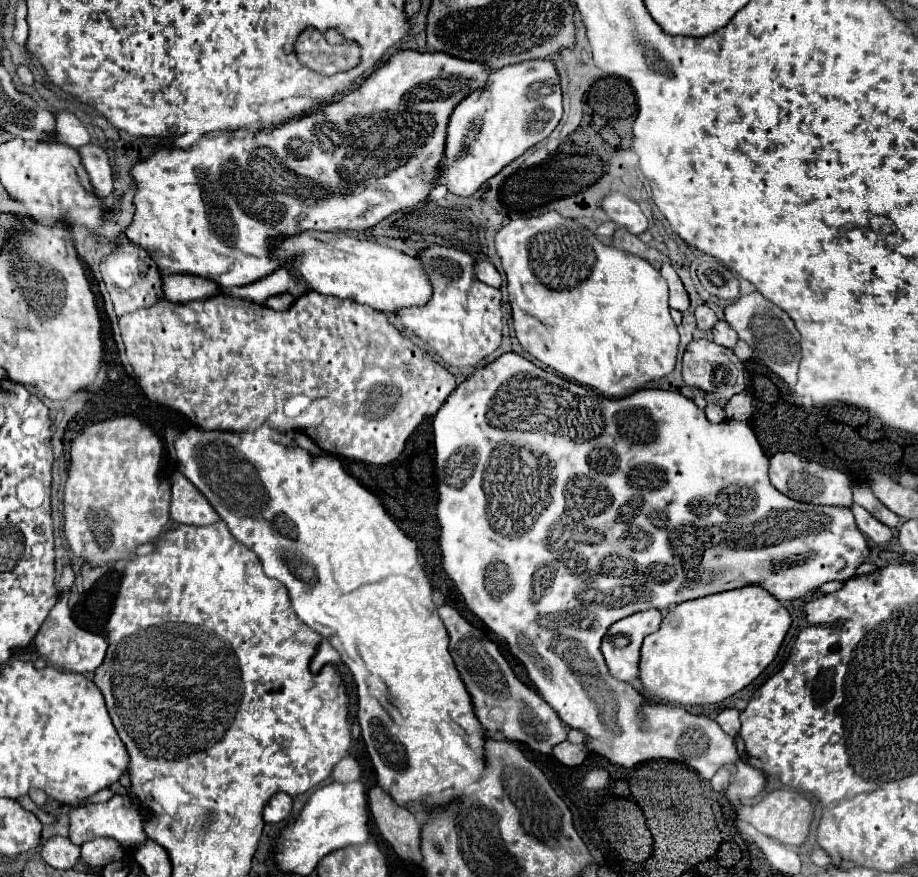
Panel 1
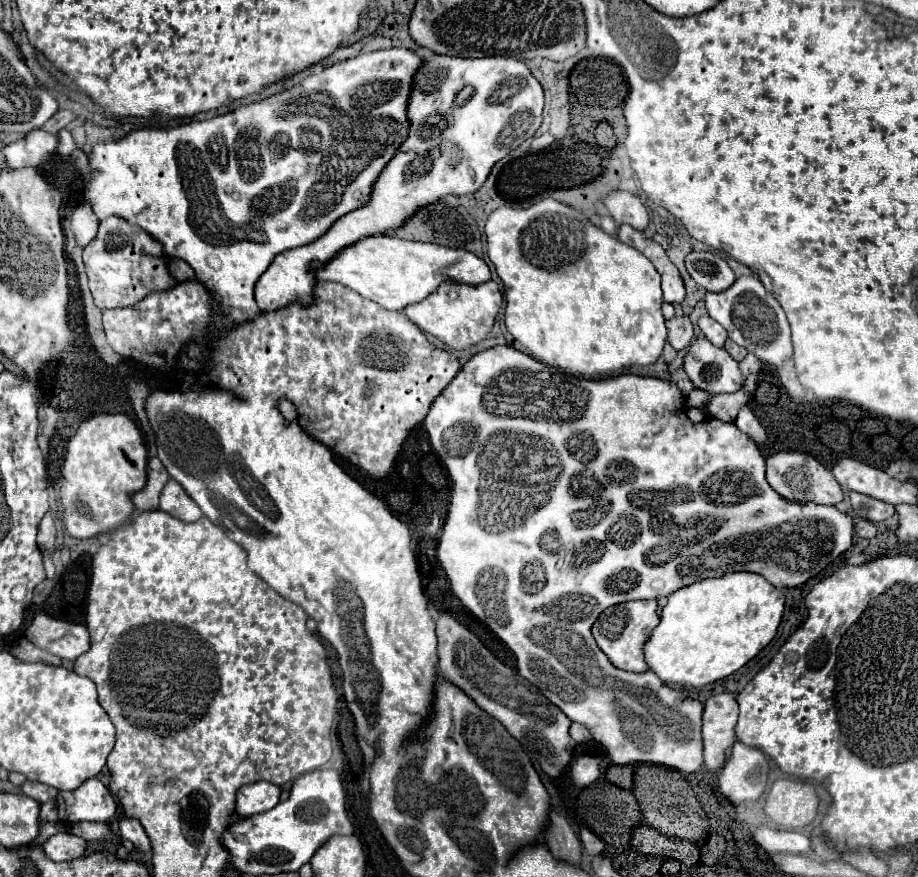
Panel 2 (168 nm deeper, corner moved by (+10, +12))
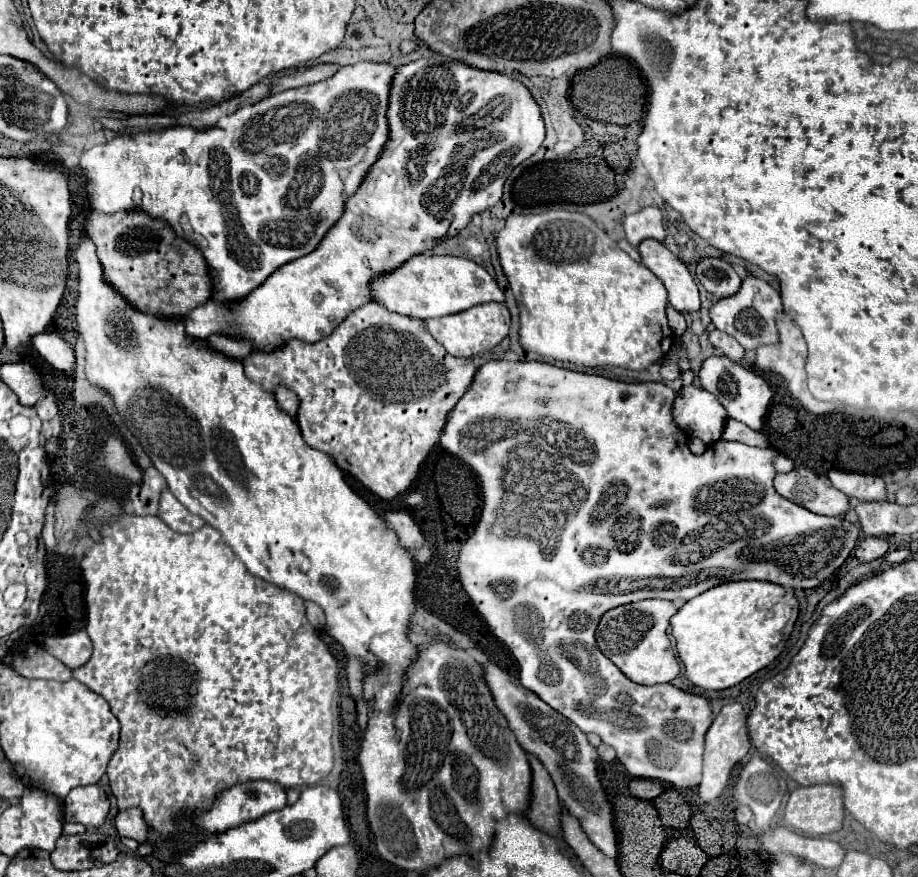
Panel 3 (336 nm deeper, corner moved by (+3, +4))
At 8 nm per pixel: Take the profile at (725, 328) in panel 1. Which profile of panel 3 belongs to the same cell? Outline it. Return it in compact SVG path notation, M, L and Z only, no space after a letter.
M713 330L713 332L709 332L709 340L711 340L711 344L715 346L715 348L719 348L729 360L733 360L733 362L739 362L741 358L743 358L743 348L741 348L741 344L733 338L733 336L729 336L729 334L725 334L725 332L719 332L719 330Z

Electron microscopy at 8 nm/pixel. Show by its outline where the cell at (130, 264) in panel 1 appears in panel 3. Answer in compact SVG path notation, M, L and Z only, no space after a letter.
M93 210L85 218L85 230L97 246L105 280L137 312L149 316L187 316L211 298L211 278L207 276L201 252L193 244L179 240L161 220L149 220L143 212L103 216Z

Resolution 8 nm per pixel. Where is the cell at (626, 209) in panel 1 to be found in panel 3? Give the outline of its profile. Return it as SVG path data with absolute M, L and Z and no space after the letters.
M647 206L635 214L623 216L623 228L631 246L637 246L645 238L662 242L667 235L666 229L663 228L661 210L657 206Z

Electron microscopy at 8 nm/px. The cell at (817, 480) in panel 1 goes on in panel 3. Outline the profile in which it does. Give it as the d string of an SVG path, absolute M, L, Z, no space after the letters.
M795 468L775 476L775 490L815 514L843 516L849 510L849 498L839 492L827 476L819 476L809 468Z

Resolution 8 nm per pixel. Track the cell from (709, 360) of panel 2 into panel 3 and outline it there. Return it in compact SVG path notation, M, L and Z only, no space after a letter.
M711 356L711 358L707 358L703 362L703 366L701 366L697 376L699 376L701 386L707 392L715 394L717 400L725 406L729 418L735 418L735 420L747 424L753 430L761 430L763 416L765 416L765 412L769 408L773 392L771 392L771 388L767 386L767 382L759 374L755 374L751 370L745 370L739 362L733 362L727 356Z

